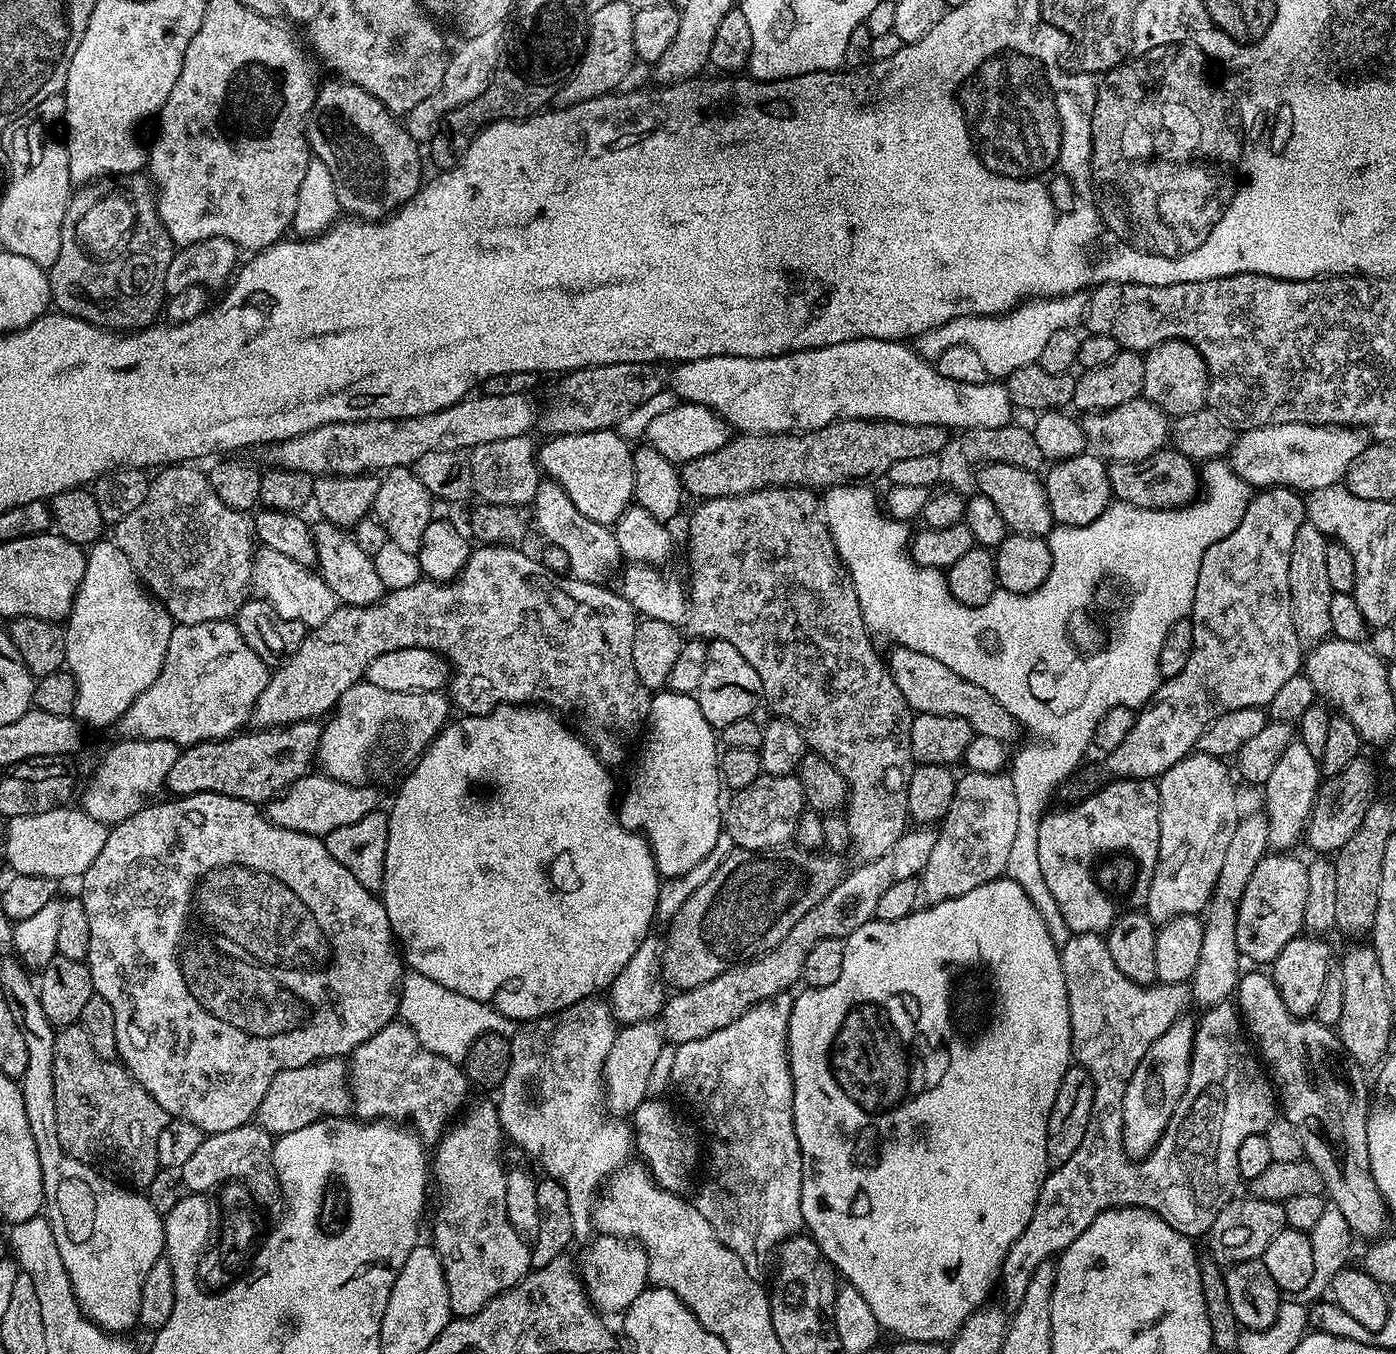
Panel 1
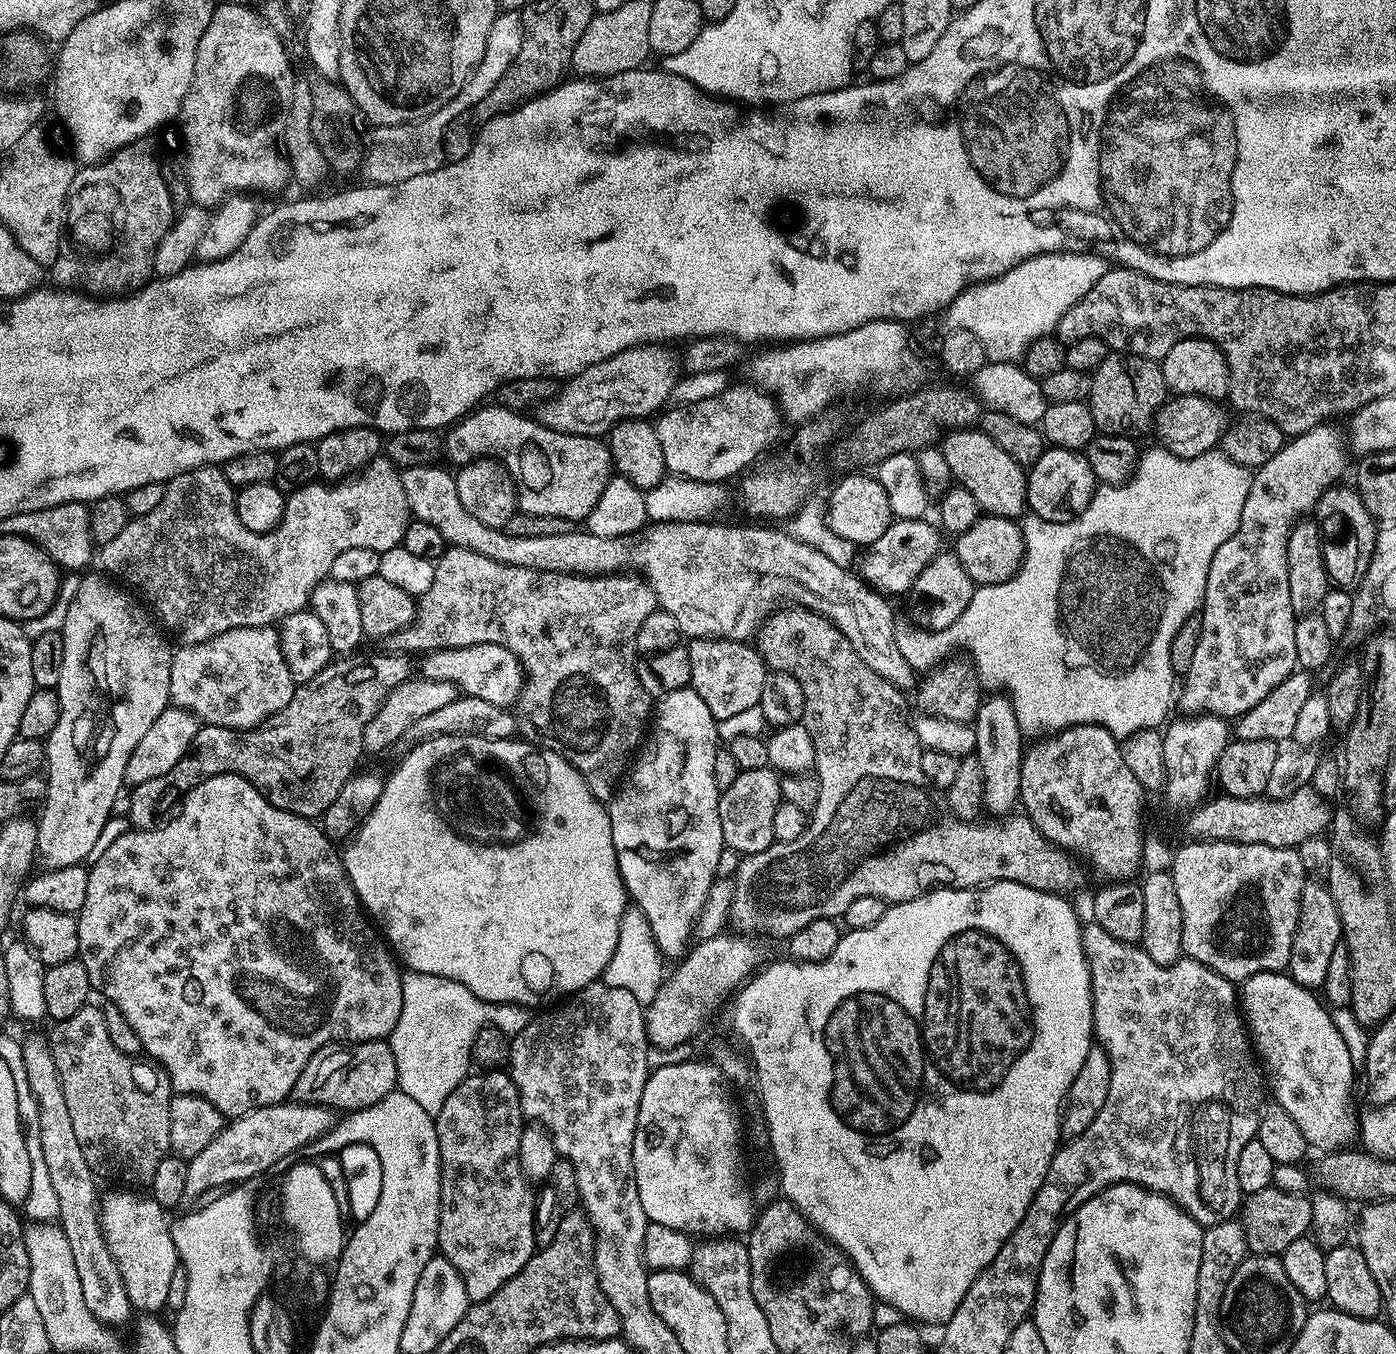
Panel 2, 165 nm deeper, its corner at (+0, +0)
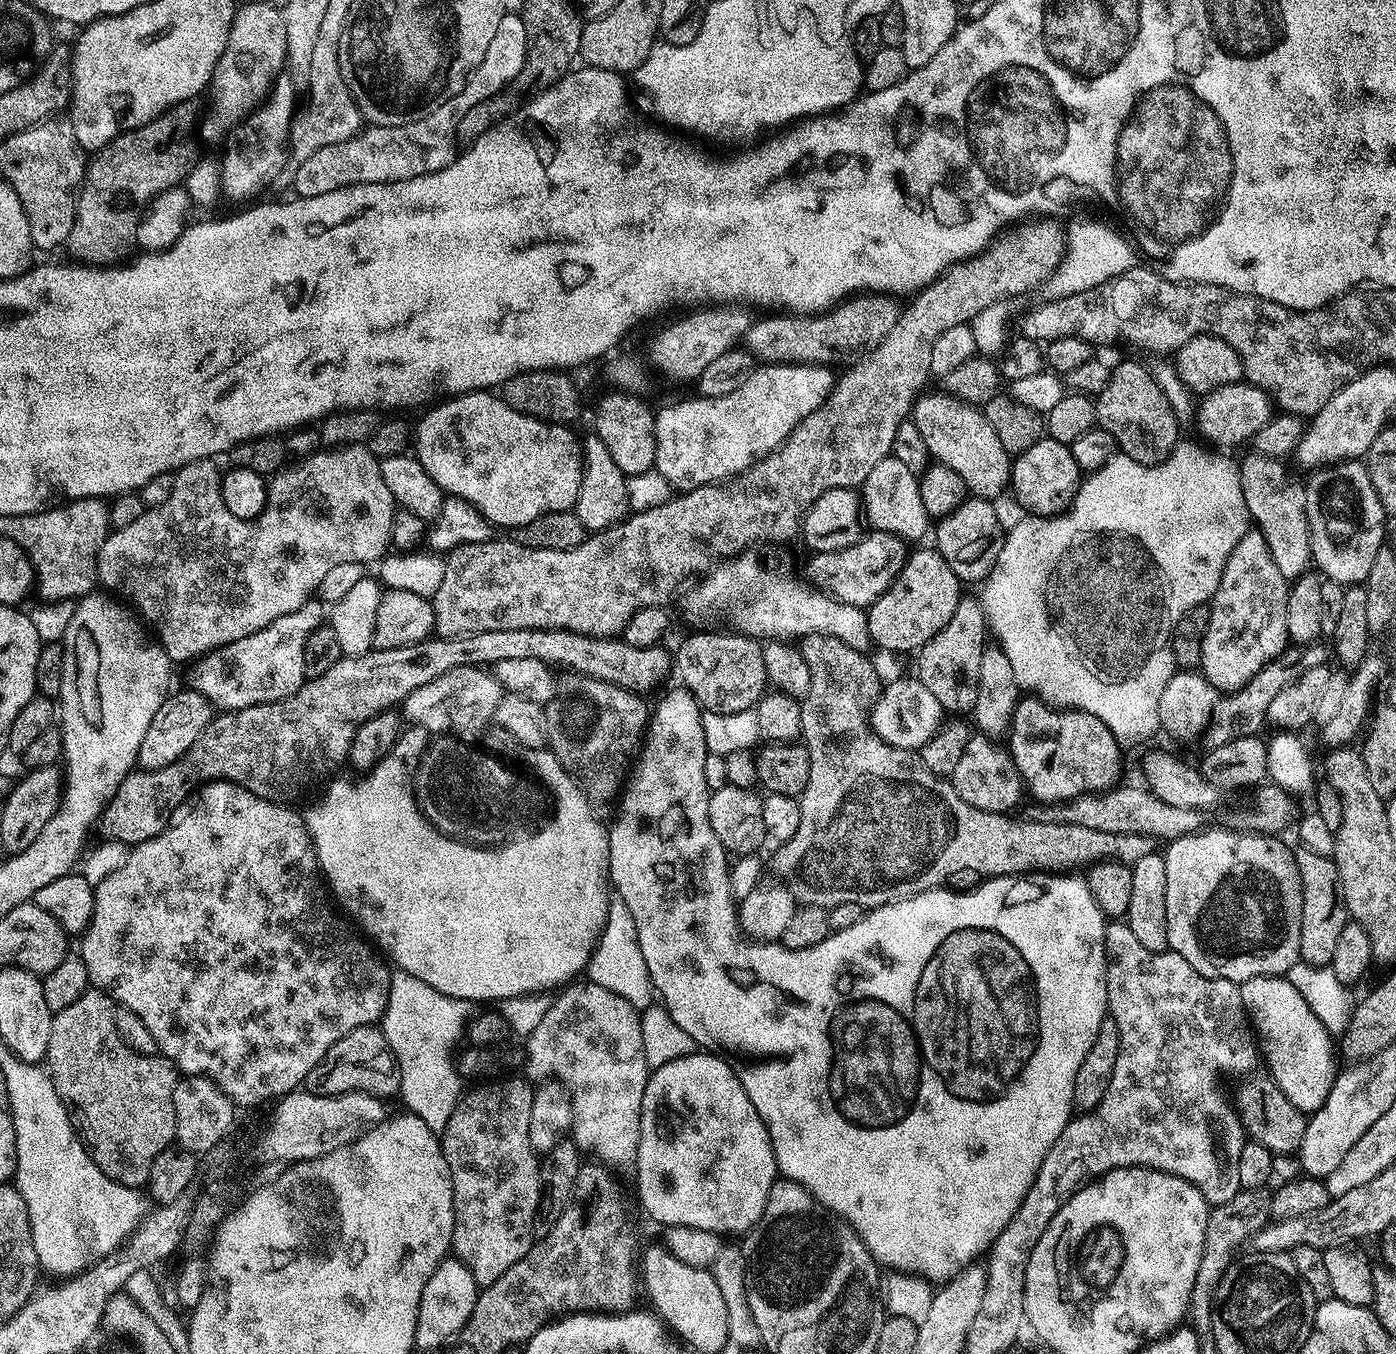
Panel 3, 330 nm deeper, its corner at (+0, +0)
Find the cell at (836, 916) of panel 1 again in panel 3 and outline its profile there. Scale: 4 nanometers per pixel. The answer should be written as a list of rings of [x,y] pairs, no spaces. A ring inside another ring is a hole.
[[[973,734],[970,742],[966,742],[966,751],[950,779],[962,802],[983,812],[1011,813],[1011,808],[1020,800],[1020,788],[1022,792],[1020,771],[1012,760],[1011,752],[1003,743],[983,734]]]

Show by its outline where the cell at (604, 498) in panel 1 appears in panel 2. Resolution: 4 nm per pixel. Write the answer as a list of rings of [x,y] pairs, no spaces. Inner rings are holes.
[[[495,402],[477,407],[463,420],[457,420],[447,429],[446,435],[442,440],[442,448],[446,456],[448,452],[456,466],[466,465],[477,458],[499,458],[516,482],[519,511],[528,512],[531,516],[553,516],[573,522],[587,521],[590,510],[594,510],[594,506],[598,506],[598,498],[602,498],[602,490],[606,490],[606,482],[614,475],[612,455],[601,437],[571,436],[565,432],[555,432],[531,415],[512,412]]]

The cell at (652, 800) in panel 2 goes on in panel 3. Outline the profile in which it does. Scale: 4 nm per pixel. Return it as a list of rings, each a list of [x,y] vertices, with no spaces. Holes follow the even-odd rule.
[[[687,692],[672,695],[662,706],[651,713],[638,759],[626,781],[626,791],[618,801],[618,811],[608,828],[610,884],[619,900],[626,902],[626,906],[634,918],[634,926],[638,930],[638,946],[642,946],[642,958],[646,962],[646,970],[652,979],[655,995],[679,1029],[684,1030],[690,1036],[697,1049],[710,1052],[714,1056],[721,1056],[732,1067],[738,1082],[742,1082],[750,1102],[754,1102],[754,1110],[758,1110],[762,1122],[768,1127],[776,1167],[783,1179],[798,1182],[806,1191],[812,1193],[817,1202],[831,1208],[837,1216],[850,1224],[853,1230],[859,1234],[860,1241],[870,1250],[870,1254],[876,1259],[877,1264],[888,1270],[912,1273],[929,1282],[936,1282],[936,1280],[947,1282],[971,1265],[977,1259],[975,1256],[979,1252],[987,1253],[998,1238],[998,1234],[1002,1234],[1002,1230],[1006,1230],[1010,1218],[1014,1218],[1014,1214],[1018,1214],[1018,1206],[1022,1206],[1022,1198],[1026,1198],[1030,1186],[1036,1180],[1036,1175],[1046,1154],[1050,1154],[1054,1142],[1058,1142],[1062,1130],[1067,1126],[1068,1121],[1073,1119],[1074,1077],[1078,1075],[1078,1066],[1082,1066],[1082,1061],[1086,1059],[1086,1053],[1089,1052],[1090,1046],[1094,1046],[1094,1037],[1098,1035],[1098,1026],[1102,1026],[1102,1022],[1108,1016],[1108,995],[1106,994],[1108,959],[1104,949],[1106,917],[1094,902],[1088,889],[1087,879],[1080,877],[1079,880],[1076,877],[1079,875],[1076,874],[1025,874],[1023,876],[995,876],[993,880],[983,881],[971,890],[949,890],[947,887],[932,888],[928,892],[914,894],[905,900],[883,904],[865,911],[860,920],[854,922],[854,926],[833,932],[822,942],[818,942],[818,946],[810,946],[806,950],[790,950],[779,942],[761,942],[753,938],[745,938],[738,931],[738,901],[732,895],[732,883],[728,877],[730,856],[724,851],[722,842],[718,842],[718,834],[714,834],[714,830],[710,826],[710,814],[708,813],[710,793],[706,786],[706,758],[709,754],[706,746],[706,734],[702,734],[700,703]]]

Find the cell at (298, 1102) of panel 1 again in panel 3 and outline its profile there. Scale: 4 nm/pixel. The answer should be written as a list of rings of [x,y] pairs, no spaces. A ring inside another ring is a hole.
[[[367,1024],[350,1030],[346,1038],[334,1042],[334,1046],[326,1050],[322,1062],[318,1062],[314,1070],[310,1070],[303,1087],[319,1096],[365,1092],[381,1098],[395,1097],[400,1091],[400,1071],[394,1054],[384,1037],[383,1027]]]

